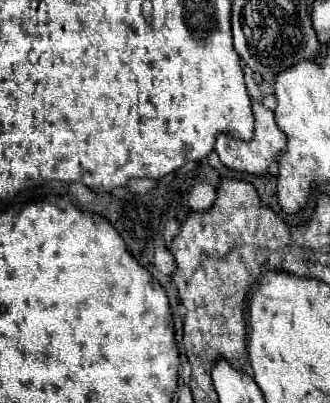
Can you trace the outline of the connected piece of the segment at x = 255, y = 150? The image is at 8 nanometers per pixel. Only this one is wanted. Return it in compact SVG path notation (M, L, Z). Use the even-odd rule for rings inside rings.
M253 100L253 114L255 114L253 138L245 142L245 140L237 140L233 136L227 136L227 134L219 134L217 142L215 142L215 152L219 154L221 162L227 168L233 168L233 170L239 170L239 172L249 172L249 174L263 174L263 172L267 172L269 164L273 160L277 160L277 154L285 146L285 134L275 124L273 112L269 108L265 108L259 100Z

